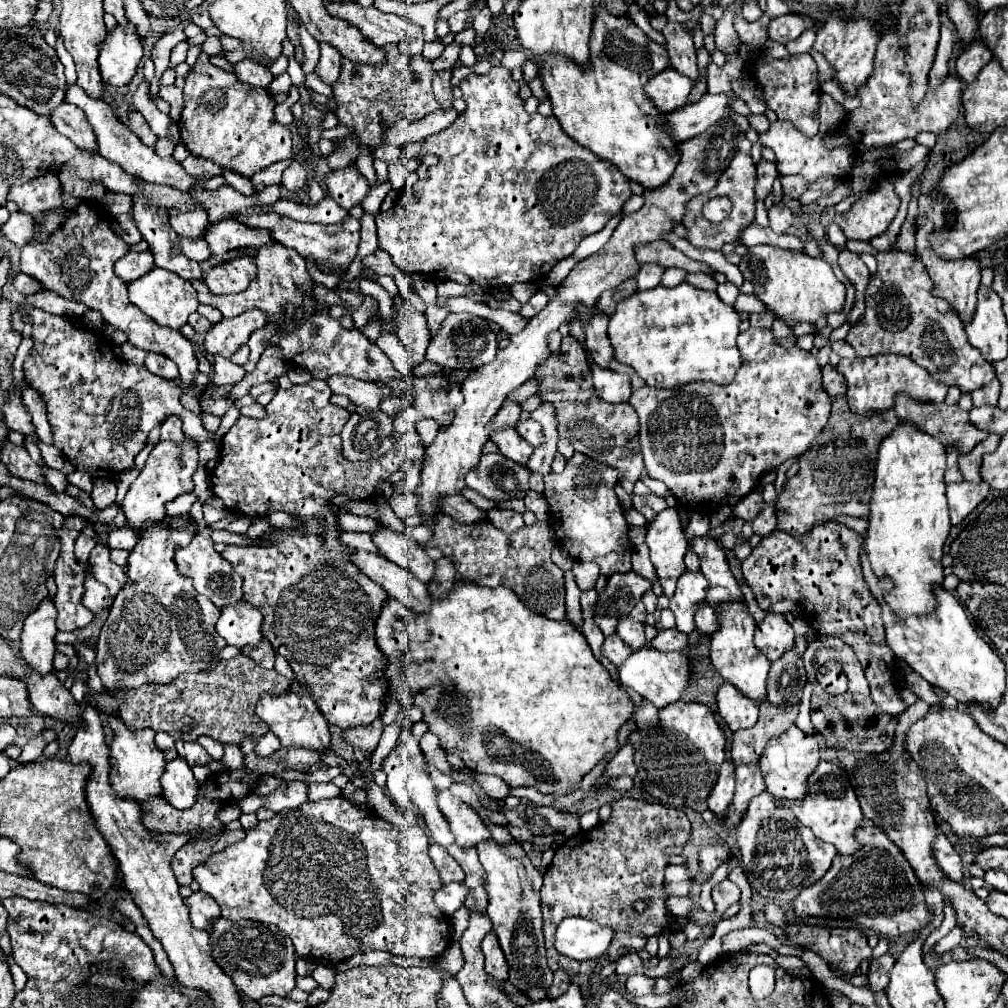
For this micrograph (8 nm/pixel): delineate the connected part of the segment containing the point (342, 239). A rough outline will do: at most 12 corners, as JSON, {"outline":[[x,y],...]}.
{"outline":[[277,212],[237,216],[269,230],[339,282],[357,256],[361,224],[307,224]]}

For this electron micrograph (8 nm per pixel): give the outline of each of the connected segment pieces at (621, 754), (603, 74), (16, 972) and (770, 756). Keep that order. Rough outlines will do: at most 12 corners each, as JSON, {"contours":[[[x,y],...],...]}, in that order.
{"contours":[[[627,742],[609,762],[599,784],[619,774],[637,774],[633,762],[633,744]],[[595,6],[591,64],[539,62],[575,142],[647,190],[681,160],[693,80]],[[13,955],[9,956],[9,968],[15,990],[25,986],[25,972],[15,964]],[[797,726],[771,738],[759,760],[767,792],[803,798],[821,756]]]}

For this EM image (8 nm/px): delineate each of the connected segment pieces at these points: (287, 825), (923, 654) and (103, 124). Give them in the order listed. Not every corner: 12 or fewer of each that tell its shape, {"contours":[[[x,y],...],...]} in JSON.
{"contours":[[[347,798],[259,822],[193,870],[301,958],[435,958],[421,826]],[[861,568],[885,644],[957,702],[997,706],[1005,664],[941,586],[933,614],[897,618],[893,580]],[[75,84],[65,100],[95,130],[99,154],[145,182],[189,190],[199,184],[157,156],[113,108]]]}

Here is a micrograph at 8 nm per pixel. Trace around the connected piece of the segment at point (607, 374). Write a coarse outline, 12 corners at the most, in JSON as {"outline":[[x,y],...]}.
{"outline":[[593,364],[593,386],[605,402],[627,402],[631,378]]}

